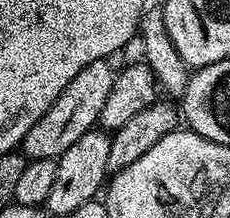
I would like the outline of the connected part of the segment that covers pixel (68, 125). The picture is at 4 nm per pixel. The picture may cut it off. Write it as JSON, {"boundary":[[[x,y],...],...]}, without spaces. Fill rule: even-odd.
{"boundary":[[[108,60],[90,62],[90,66],[86,66],[86,70],[82,70],[82,74],[78,74],[78,78],[74,78],[62,94],[58,94],[54,106],[50,106],[50,110],[46,110],[46,114],[42,114],[30,130],[26,130],[22,151],[29,160],[56,160],[66,154],[68,147],[74,146],[82,134],[93,131],[99,125],[102,106],[106,98],[110,98],[116,77],[110,65]]]}

